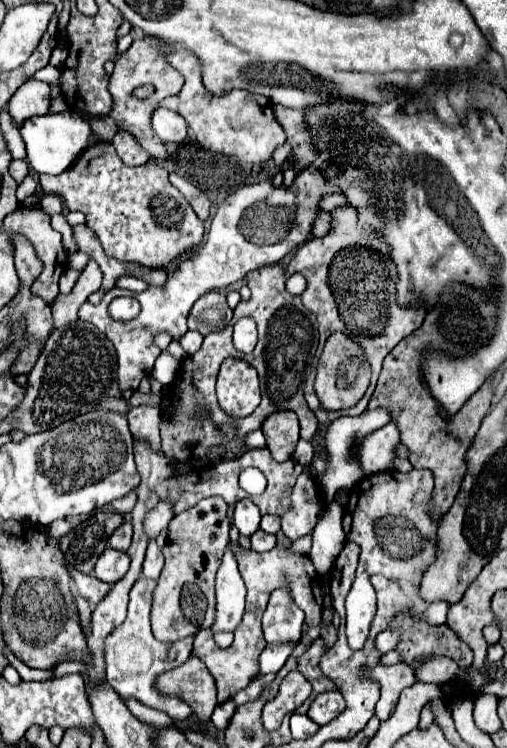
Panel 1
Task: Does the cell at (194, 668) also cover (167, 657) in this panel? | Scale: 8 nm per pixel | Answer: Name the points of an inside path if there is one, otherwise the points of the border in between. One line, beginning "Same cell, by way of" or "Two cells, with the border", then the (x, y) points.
Two cells, with the border (193, 654), (190, 655), (186, 663), (176, 667), (174, 670), (168, 671), (166, 674), (162, 673), (155, 682)

